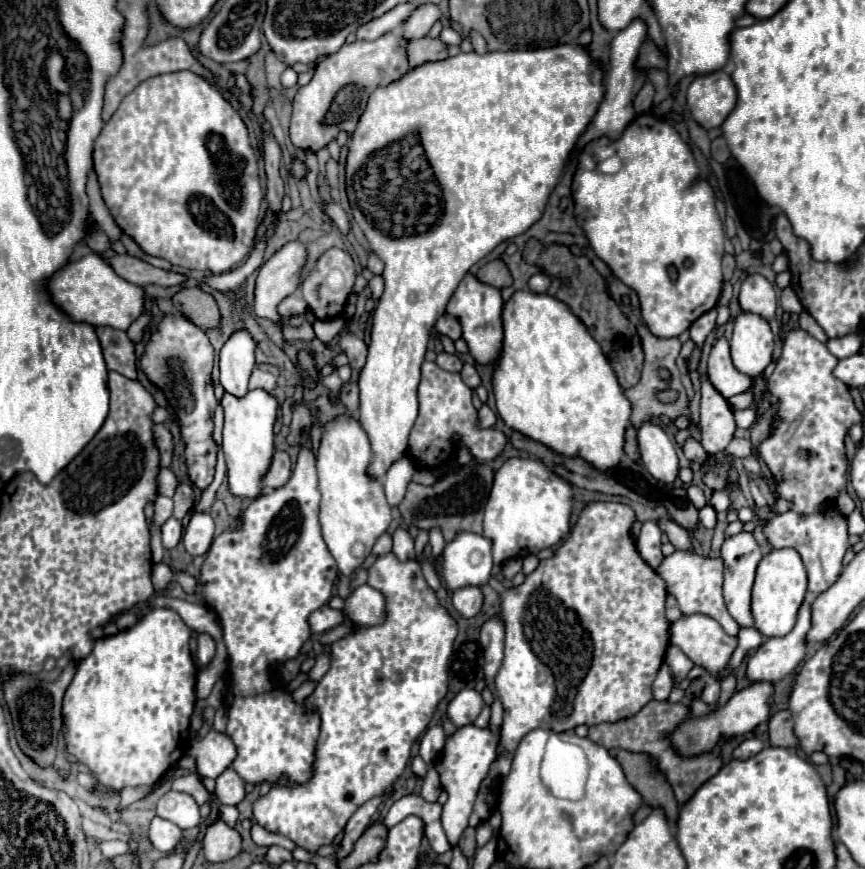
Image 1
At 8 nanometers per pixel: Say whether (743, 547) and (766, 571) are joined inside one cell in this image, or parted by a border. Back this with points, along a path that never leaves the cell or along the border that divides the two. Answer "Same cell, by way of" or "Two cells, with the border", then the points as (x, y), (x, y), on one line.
Two cells, with the border (754, 627), (754, 618), (751, 610), (752, 589), (754, 586), (754, 579), (756, 576), (757, 566), (759, 565), (759, 562), (763, 559), (764, 555)

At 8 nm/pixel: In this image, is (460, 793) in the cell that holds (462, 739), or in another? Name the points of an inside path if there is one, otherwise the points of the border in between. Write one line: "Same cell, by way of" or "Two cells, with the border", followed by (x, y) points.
Same cell, by way of (463, 768)

